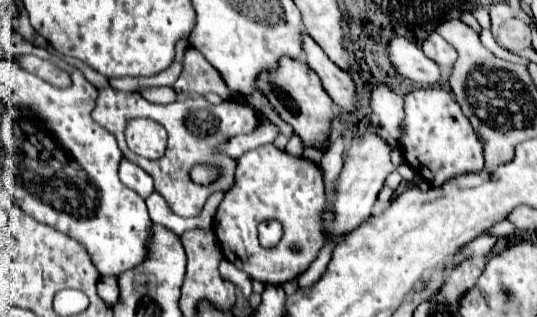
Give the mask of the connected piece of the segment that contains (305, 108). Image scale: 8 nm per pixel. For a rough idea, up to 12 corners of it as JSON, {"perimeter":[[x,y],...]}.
{"perimeter":[[283,56],[257,88],[307,144],[325,146],[333,100]]}

